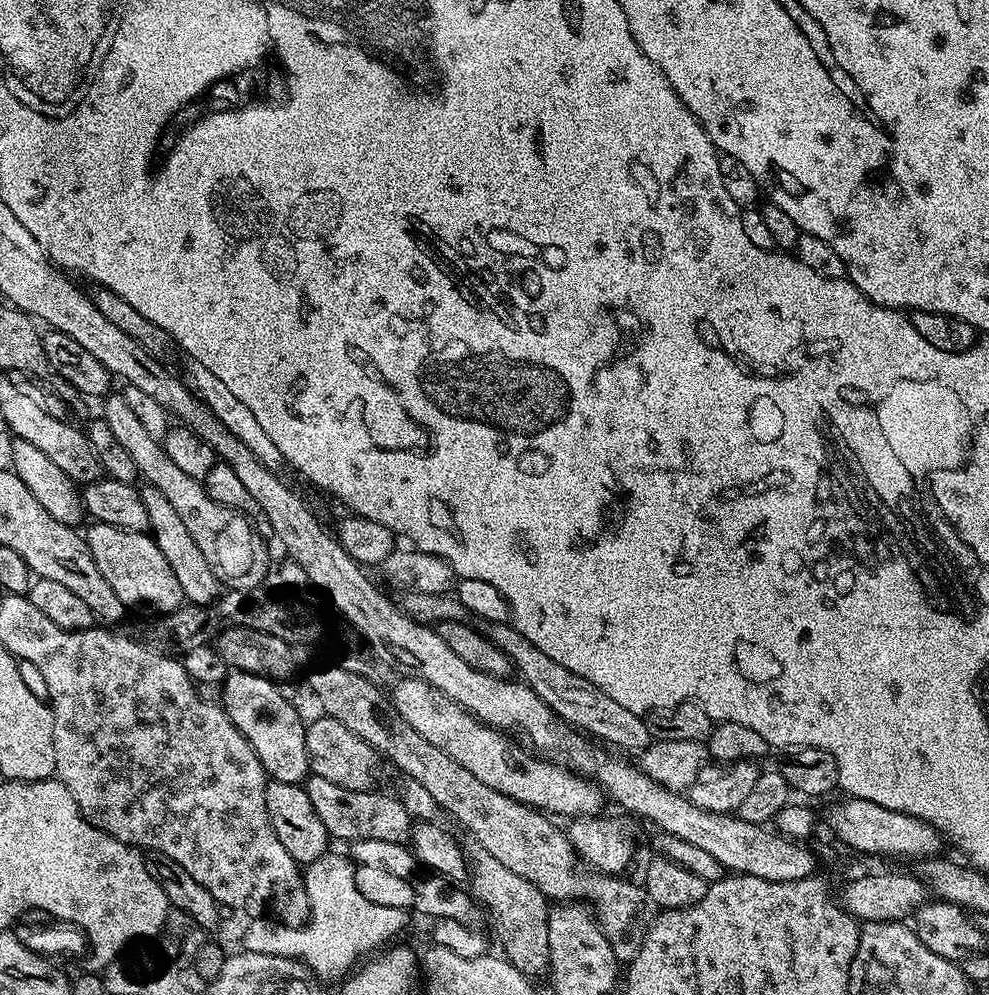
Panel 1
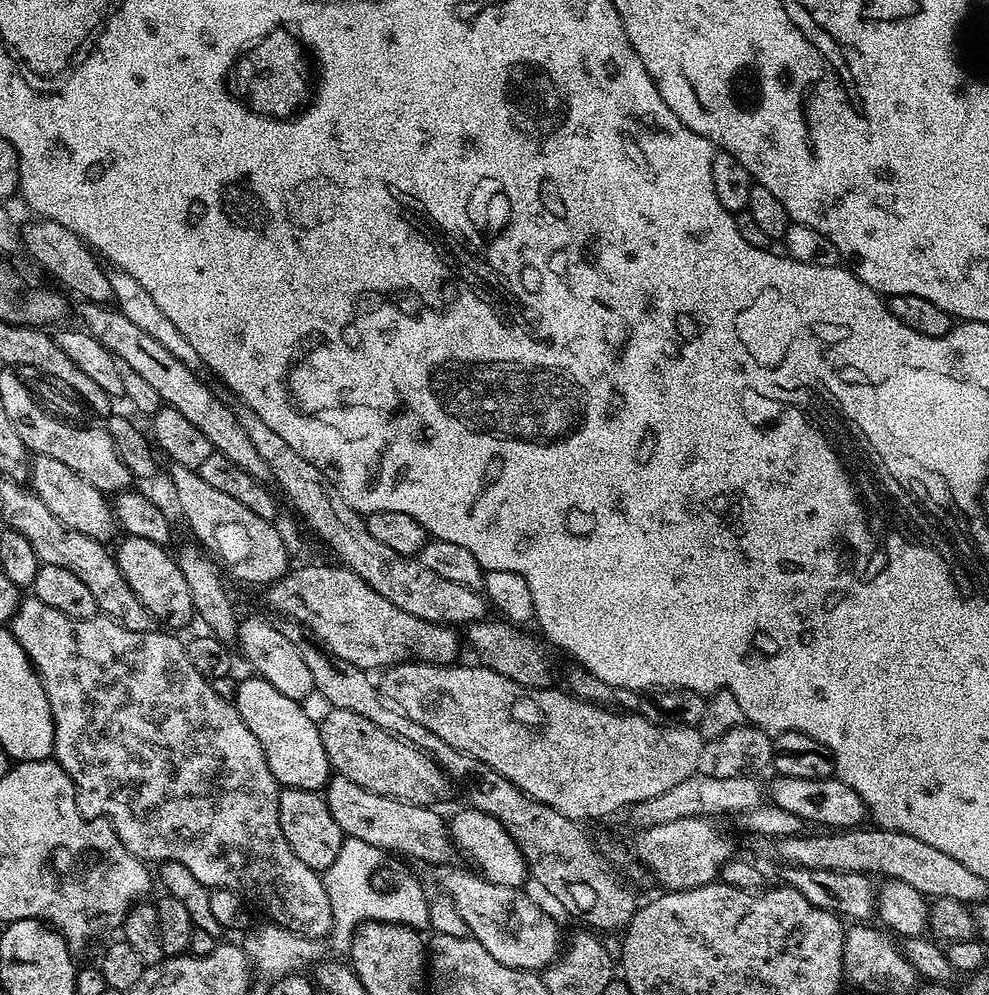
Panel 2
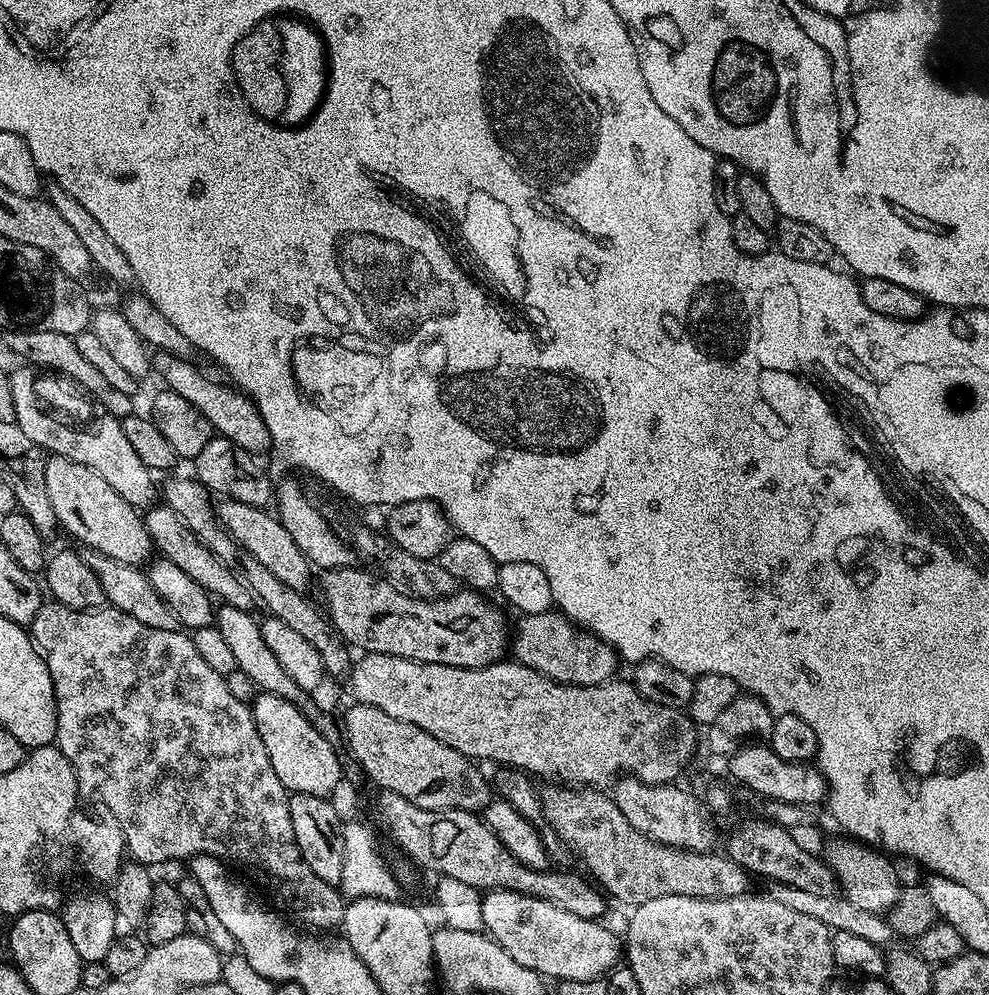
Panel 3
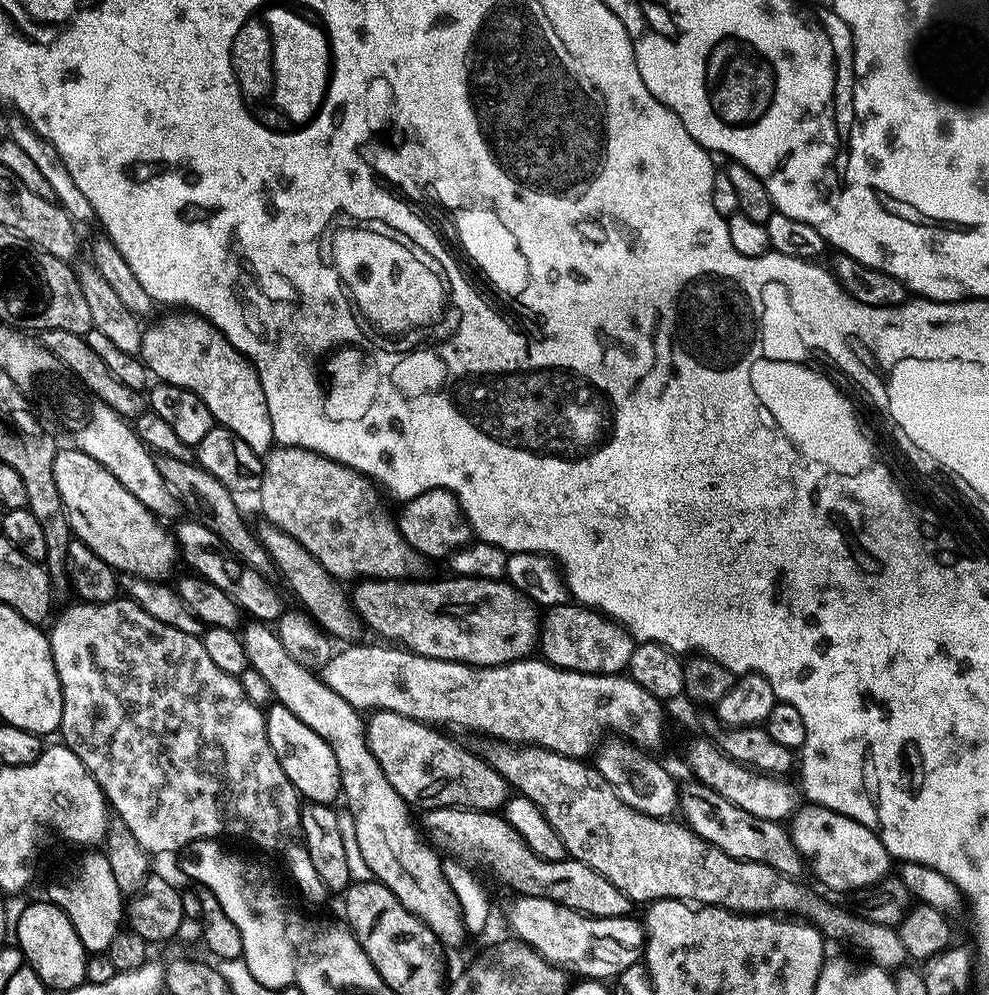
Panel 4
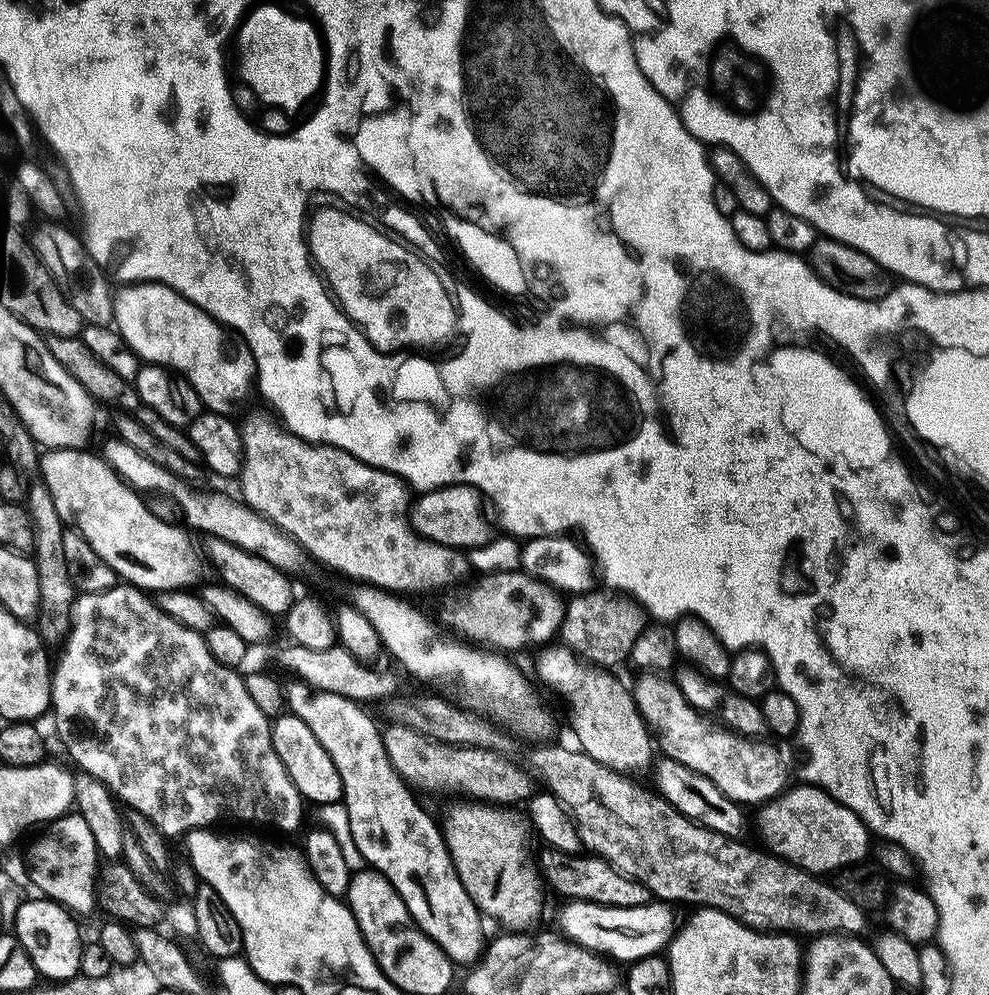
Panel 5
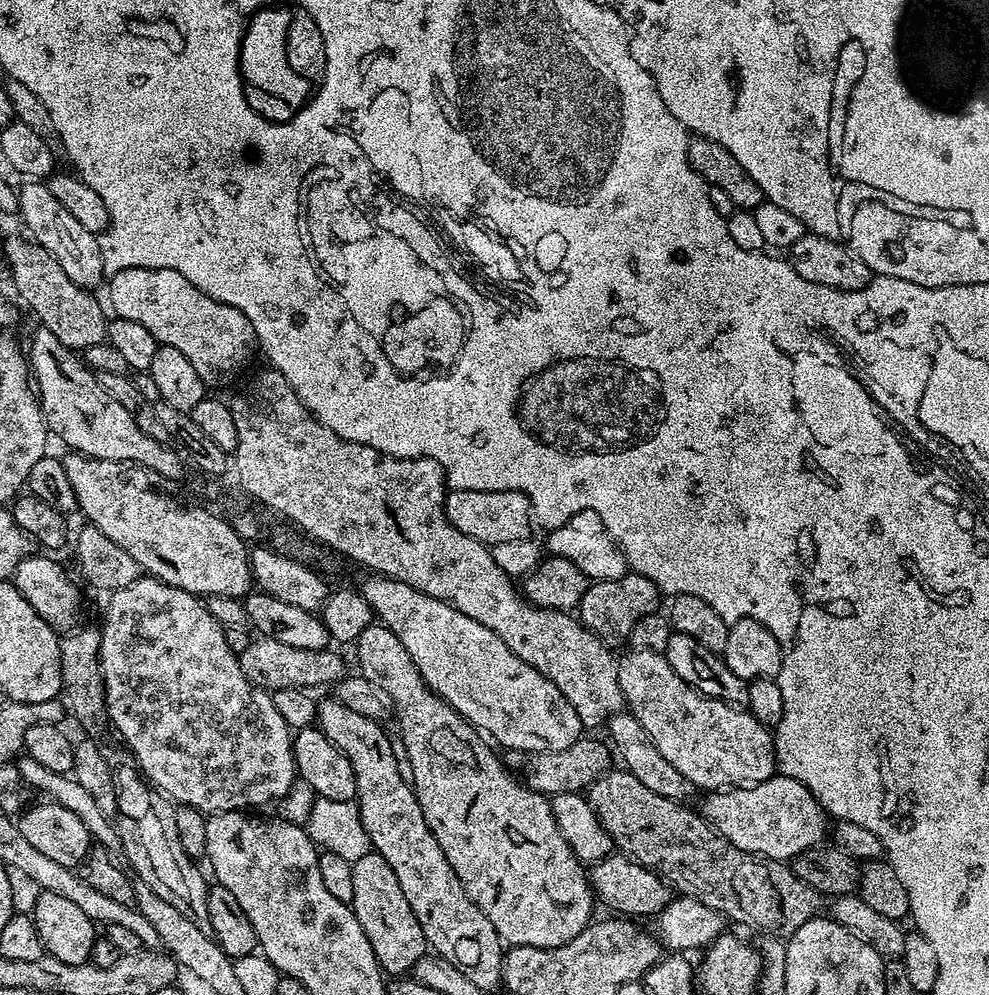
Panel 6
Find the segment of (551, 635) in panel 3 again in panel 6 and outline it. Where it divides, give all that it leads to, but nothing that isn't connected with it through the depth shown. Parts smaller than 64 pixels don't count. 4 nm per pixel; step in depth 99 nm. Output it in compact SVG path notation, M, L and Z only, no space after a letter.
M629 570L622 578L613 580L597 580L589 583L586 594L582 594L582 602L578 609L578 619L589 628L598 639L605 642L612 640L627 641L634 626L642 618L660 612L662 593L650 578Z

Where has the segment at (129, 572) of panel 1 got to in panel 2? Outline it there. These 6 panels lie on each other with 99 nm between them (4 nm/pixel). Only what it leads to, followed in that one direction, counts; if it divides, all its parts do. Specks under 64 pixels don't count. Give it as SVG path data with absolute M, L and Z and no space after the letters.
M124 536L121 544L114 548L114 557L118 570L122 570L122 578L138 594L138 600L161 625L172 630L184 628L193 623L194 613L190 602L190 589L186 586L186 578L182 578L182 570L178 570L175 555L165 545L146 542L146 538Z

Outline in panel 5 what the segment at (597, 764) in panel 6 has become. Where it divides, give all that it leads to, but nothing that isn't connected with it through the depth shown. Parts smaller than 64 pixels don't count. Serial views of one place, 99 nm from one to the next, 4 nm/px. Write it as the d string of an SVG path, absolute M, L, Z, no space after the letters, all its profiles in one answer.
M388 724L383 733L386 754L390 754L394 770L398 770L401 778L421 793L465 792L468 795L465 797L473 801L497 806L520 806L534 795L533 773L527 767L519 768L514 761L507 760L503 751L490 748L454 748L451 744L430 742L427 736L397 724Z

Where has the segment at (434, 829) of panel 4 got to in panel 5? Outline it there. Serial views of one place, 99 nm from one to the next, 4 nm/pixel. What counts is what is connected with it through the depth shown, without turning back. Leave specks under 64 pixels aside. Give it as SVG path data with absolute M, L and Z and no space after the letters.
M551 850L538 858L538 864L545 881L560 896L566 896L569 901L585 900L602 906L642 906L649 903L650 893L634 878L622 874L610 862L595 854L573 854L570 852L554 852Z

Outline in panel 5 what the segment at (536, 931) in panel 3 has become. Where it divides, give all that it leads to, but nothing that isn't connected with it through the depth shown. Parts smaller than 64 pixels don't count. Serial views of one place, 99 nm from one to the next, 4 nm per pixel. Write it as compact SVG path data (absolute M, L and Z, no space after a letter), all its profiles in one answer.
M585 900L569 901L565 903L566 906L560 916L563 928L561 931L567 939L613 962L641 960L663 953L678 931L678 923L676 924L676 916L672 913L671 906L660 903L664 902L619 908Z

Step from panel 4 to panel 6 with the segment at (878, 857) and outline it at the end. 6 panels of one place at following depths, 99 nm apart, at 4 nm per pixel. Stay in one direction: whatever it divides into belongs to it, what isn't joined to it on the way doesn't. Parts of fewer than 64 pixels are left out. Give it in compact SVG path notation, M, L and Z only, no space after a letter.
M773 774L761 784L751 786L733 786L727 790L712 790L707 793L702 807L702 815L713 828L719 832L722 838L726 838L738 850L748 852L752 856L758 856L765 860L779 860L791 862L798 854L802 854L807 848L818 848L825 843L826 828L824 832L824 820L826 813L824 807L798 782L789 776Z

